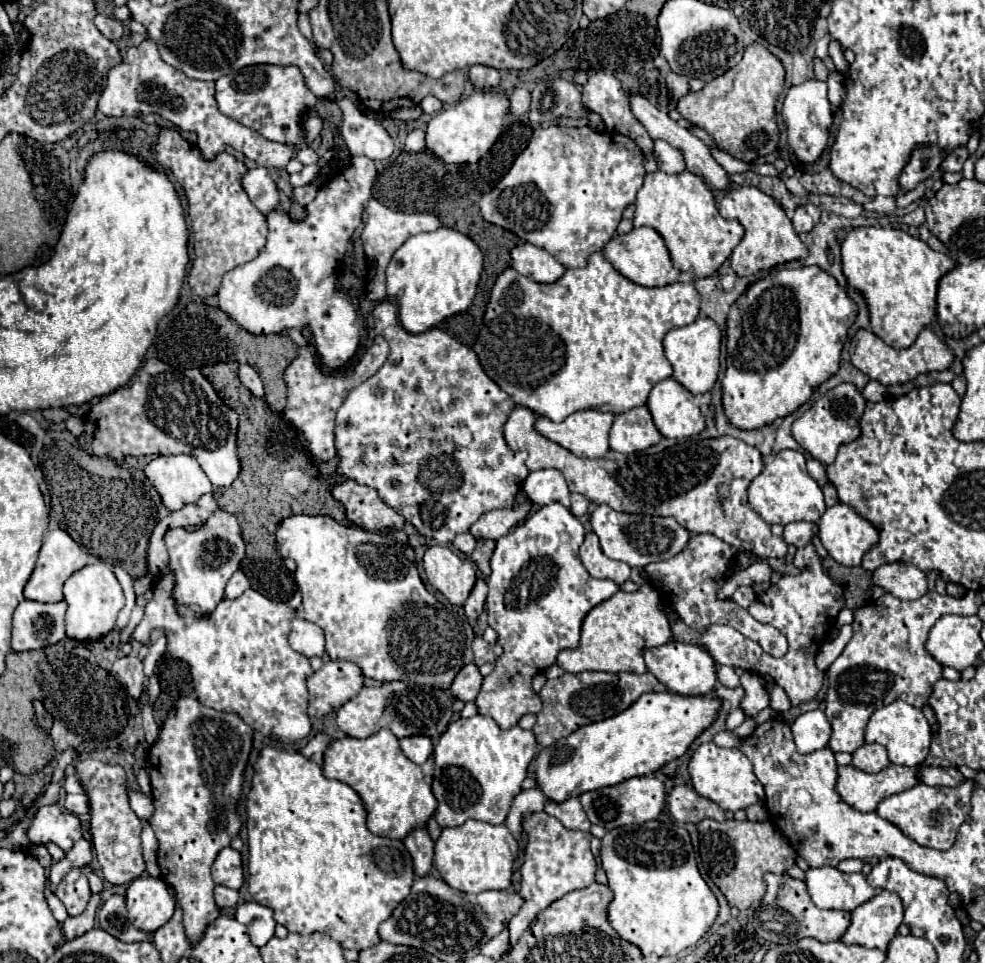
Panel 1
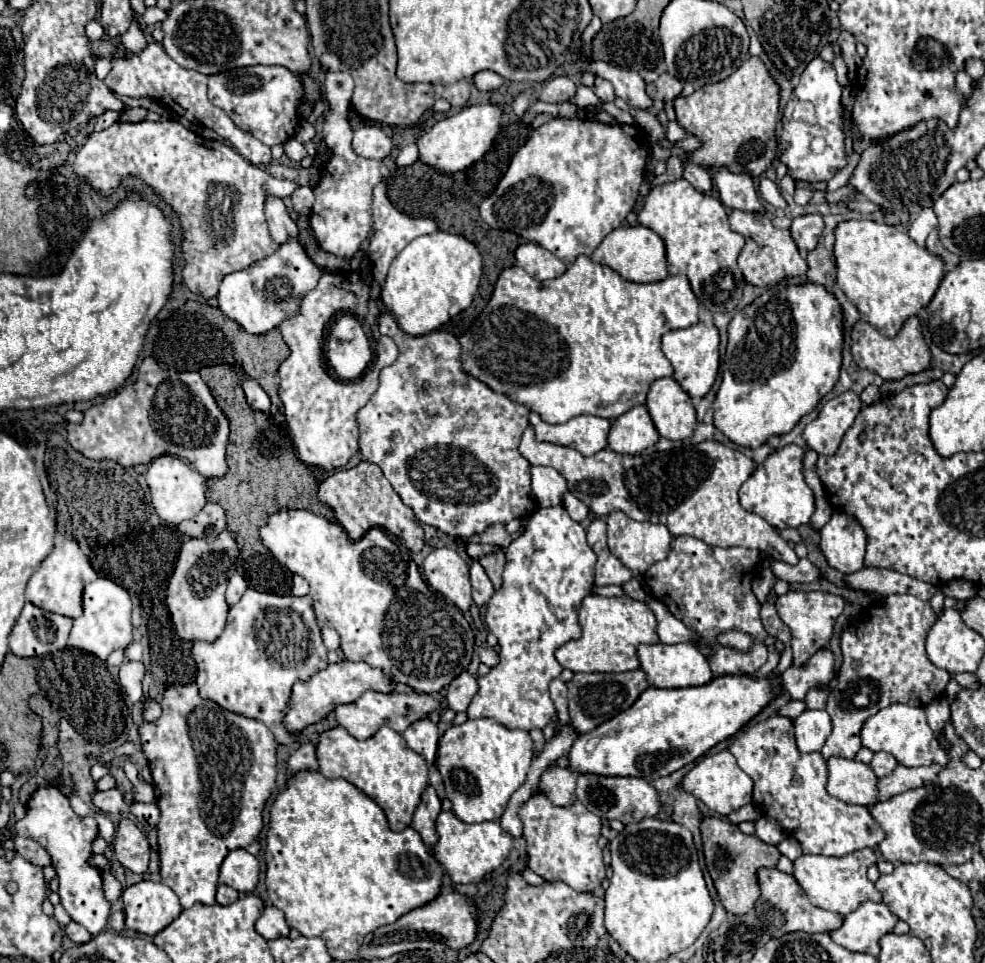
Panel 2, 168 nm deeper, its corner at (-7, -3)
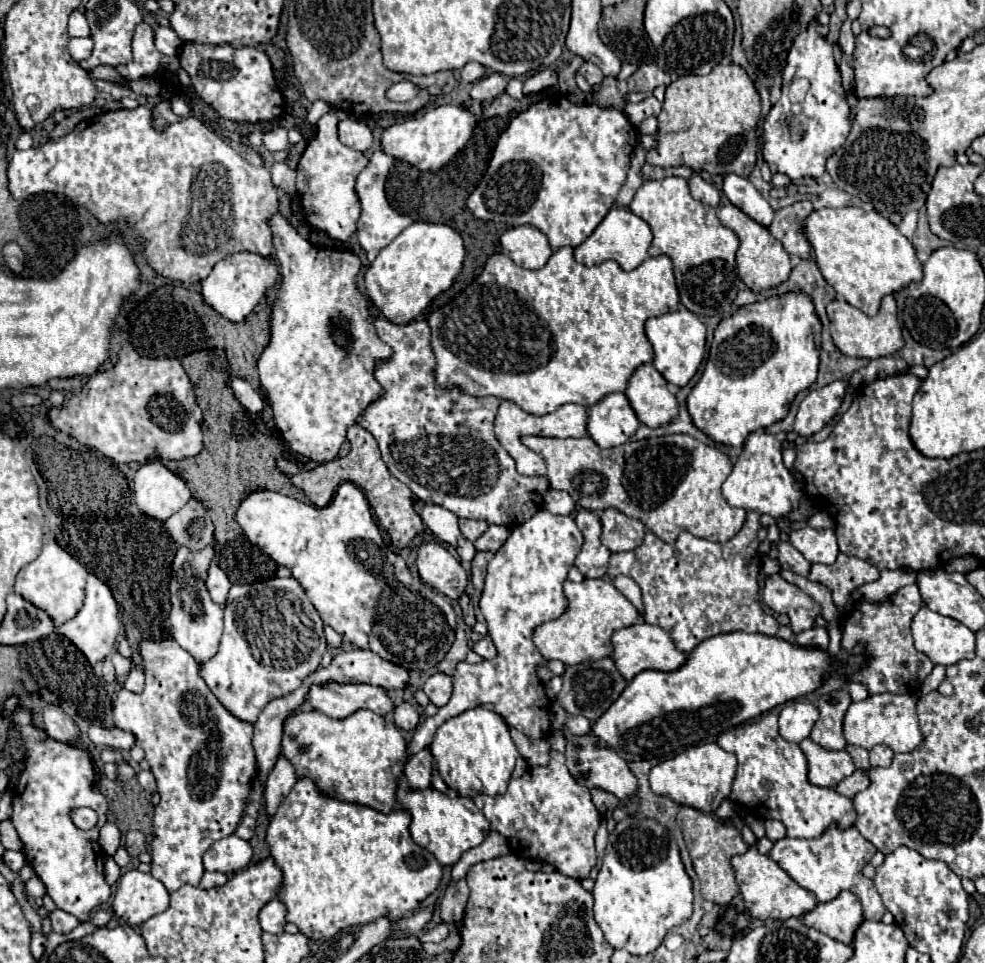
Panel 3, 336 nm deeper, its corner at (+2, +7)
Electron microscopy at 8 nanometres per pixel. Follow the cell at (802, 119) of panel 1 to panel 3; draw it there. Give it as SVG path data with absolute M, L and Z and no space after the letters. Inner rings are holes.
M810 24L806 32L796 36L794 46L788 52L788 64L782 78L782 98L764 120L762 156L772 172L786 174L792 180L804 176L818 178L826 172L826 160L842 148L842 142L846 142L850 134L850 110L844 98L840 72L832 56L832 46L816 34L816 24ZM796 78L804 78L810 84L800 102L792 102L788 96L790 84Z

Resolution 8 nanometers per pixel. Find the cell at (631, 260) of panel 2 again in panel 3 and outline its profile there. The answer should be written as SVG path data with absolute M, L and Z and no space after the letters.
M612 208L606 214L606 218L598 224L598 228L574 250L574 256L580 264L586 266L594 266L604 260L616 260L622 270L634 270L646 260L650 244L652 244L652 230L642 218L632 214L628 208Z

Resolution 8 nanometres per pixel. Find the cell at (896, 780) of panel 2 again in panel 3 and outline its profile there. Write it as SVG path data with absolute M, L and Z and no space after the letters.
M856 770L852 776L844 778L844 780L836 786L836 792L840 792L842 796L848 796L848 798L854 798L854 794L866 790L866 786L870 786L868 770Z

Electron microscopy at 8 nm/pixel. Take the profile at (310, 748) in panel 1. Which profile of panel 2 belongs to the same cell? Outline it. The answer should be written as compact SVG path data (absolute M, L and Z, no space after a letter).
M313 742L301 744L295 750L295 754L289 758L289 762L287 762L287 778L291 778L293 774L297 774L301 770L311 770L311 772L319 770L319 764L317 764L317 758L315 758L315 744Z

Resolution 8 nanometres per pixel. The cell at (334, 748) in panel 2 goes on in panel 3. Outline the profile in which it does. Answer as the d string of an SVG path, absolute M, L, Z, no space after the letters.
M318 710L296 712L286 718L282 738L282 754L294 764L298 778L314 778L324 794L370 806L382 814L390 814L398 806L396 792L408 758L406 746L400 730L372 710L358 710L344 720L334 720Z

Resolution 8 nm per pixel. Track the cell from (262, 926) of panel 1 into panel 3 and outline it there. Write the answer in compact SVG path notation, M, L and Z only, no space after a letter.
M276 898L270 900L270 902L260 910L258 920L260 920L260 926L262 926L264 932L270 932L270 934L282 934L282 932L284 932L284 926L286 926L282 902L278 902Z

